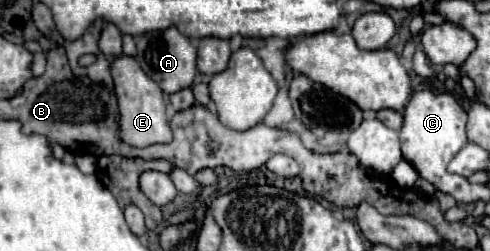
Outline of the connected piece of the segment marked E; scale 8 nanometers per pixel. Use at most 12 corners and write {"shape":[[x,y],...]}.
{"shape":[[132,57],[112,61],[120,139],[170,143],[162,89]]}

